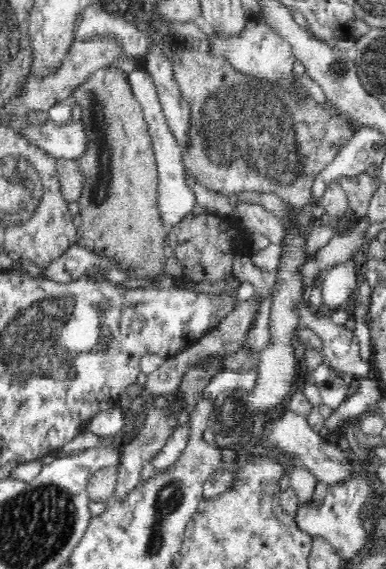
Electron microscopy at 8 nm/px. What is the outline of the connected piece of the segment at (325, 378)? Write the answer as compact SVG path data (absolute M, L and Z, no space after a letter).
M324 362L320 363L311 375L304 379L315 381L324 404L336 409L351 393L348 391L350 378L338 374L336 370Z

